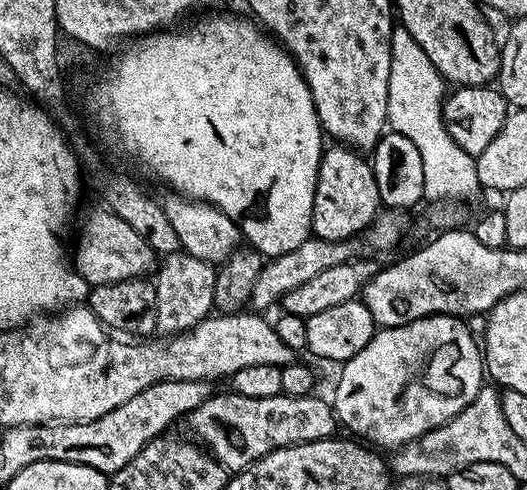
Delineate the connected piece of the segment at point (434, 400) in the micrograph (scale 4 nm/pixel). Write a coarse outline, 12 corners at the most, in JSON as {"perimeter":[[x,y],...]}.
{"perimeter":[[458,316],[379,328],[335,384],[336,421],[394,450],[485,384]]}

